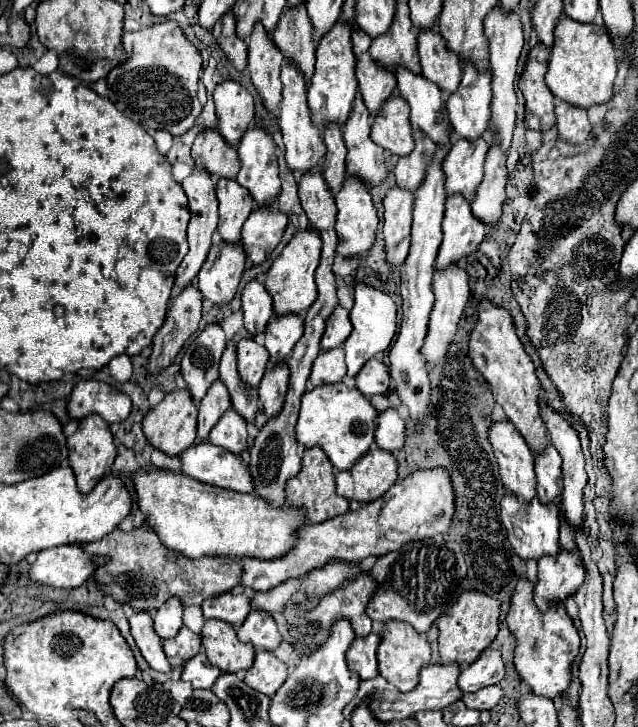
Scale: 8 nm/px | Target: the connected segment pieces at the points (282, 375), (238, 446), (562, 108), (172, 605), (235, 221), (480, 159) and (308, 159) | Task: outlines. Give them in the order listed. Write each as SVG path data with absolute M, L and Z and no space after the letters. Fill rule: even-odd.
M279 363L273 369L265 371L261 383L259 383L259 401L261 409L267 417L273 417L281 411L285 403L285 393L289 387L289 367L287 363Z
M231 407L229 411L225 411L225 415L219 419L219 423L211 429L209 441L225 447L231 453L243 453L249 443L245 419Z
M557 99L555 115L557 115L557 129L559 129L561 139L569 143L585 143L589 139L591 123L583 107L575 107Z
M167 599L167 603L163 603L163 607L159 607L153 617L155 633L161 639L175 637L183 625L181 615L183 615L183 605L179 603L179 599Z
M219 179L217 183L217 201L219 201L219 235L223 241L237 243L239 231L255 209L255 201L251 199L249 191L239 187L233 179Z
M481 135L475 141L457 139L443 161L445 171L445 191L461 193L465 199L473 201L475 187L483 179L483 163L487 155L489 143L487 137Z
M285 59L281 65L281 81L283 81L283 101L281 101L281 117L279 125L283 131L283 141L285 141L285 159L291 171L305 173L311 167L319 165L321 159L325 157L325 143L321 139L319 127L311 121L311 109L307 107L307 83L303 73L289 61Z

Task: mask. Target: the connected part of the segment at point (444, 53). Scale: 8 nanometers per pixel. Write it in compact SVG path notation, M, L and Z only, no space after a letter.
M419 31L419 57L421 73L439 85L439 89L453 93L461 79L459 57L447 51L447 43L439 31Z

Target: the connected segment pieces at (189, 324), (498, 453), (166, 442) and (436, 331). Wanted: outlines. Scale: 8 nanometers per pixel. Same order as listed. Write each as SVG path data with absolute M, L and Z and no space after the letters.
M193 283L187 285L183 291L179 291L179 295L173 299L165 325L153 337L153 353L149 357L147 367L151 373L167 369L181 351L183 343L189 339L189 335L197 331L203 313L201 303L203 295Z
M501 419L489 425L489 443L505 487L519 499L531 501L535 497L535 469L533 453L523 435L509 419Z
M175 389L175 391L167 393L159 405L155 405L153 409L147 411L141 425L143 425L145 437L149 439L149 443L155 449L159 449L171 457L177 457L179 451L185 451L197 439L197 405L193 403L193 397L187 389Z
M451 265L445 269L437 269L433 275L433 291L435 291L435 307L431 311L431 319L429 319L429 331L427 331L427 339L423 345L423 355L429 363L429 367L433 367L435 363L441 363L447 355L447 349L451 345L451 339L457 331L457 321L465 309L465 303L469 299L469 287L467 287L467 273L463 267L459 265Z

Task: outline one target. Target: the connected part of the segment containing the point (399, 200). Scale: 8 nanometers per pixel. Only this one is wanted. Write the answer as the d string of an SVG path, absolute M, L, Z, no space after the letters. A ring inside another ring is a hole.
M391 187L383 199L383 235L387 243L387 263L401 267L411 245L411 211L413 193Z

